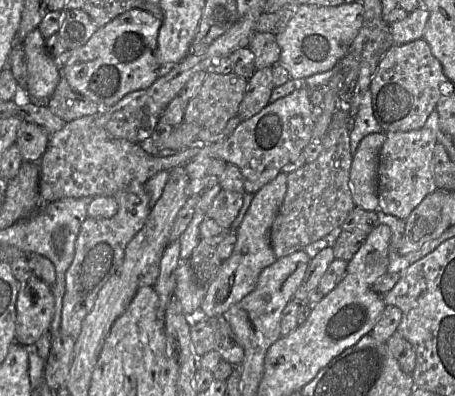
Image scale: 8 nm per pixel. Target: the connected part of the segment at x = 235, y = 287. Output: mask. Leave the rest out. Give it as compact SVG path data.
M280 172L255 195L236 230L237 241L231 256L224 260L201 304L197 316L215 318L224 315L234 304L251 293L257 285L260 273L278 259L271 247L271 227L287 192L287 174Z

